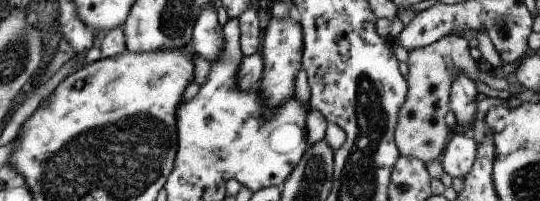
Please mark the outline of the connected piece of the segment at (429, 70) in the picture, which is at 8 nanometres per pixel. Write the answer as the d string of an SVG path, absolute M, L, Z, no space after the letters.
M449 34L431 45L408 52L407 93L393 135L399 156L412 157L424 164L440 158L451 132L444 122L449 111L450 83L458 73L466 73L472 82L482 81L491 89L509 91L511 85L505 78L498 79L478 71L477 63L468 50L468 43L463 37Z

